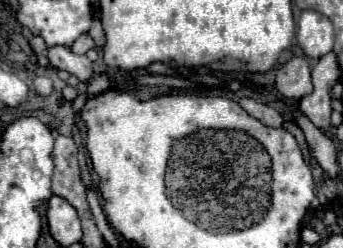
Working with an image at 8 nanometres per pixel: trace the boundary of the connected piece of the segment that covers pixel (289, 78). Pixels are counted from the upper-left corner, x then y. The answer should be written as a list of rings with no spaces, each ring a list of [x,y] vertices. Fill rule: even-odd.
[[[304,57],[290,59],[276,73],[276,89],[288,99],[302,99],[312,91],[310,65]]]

